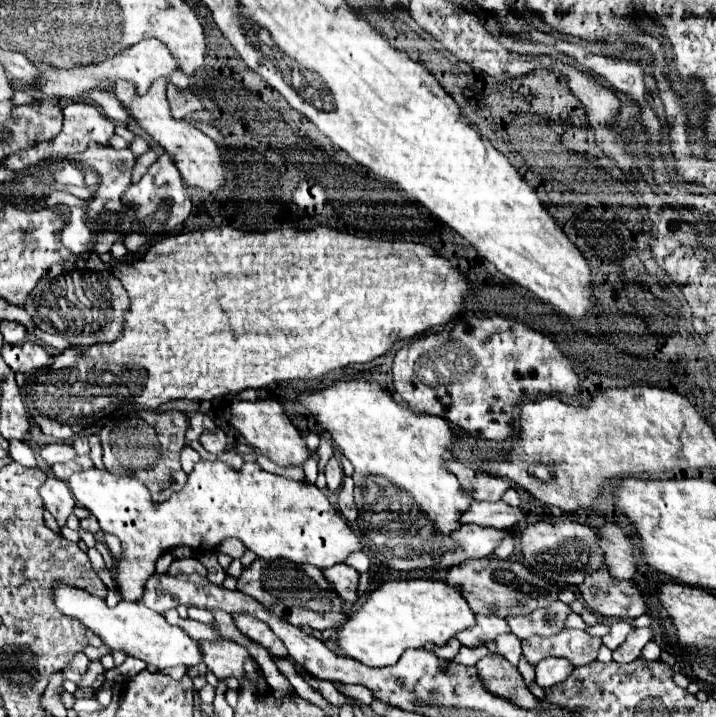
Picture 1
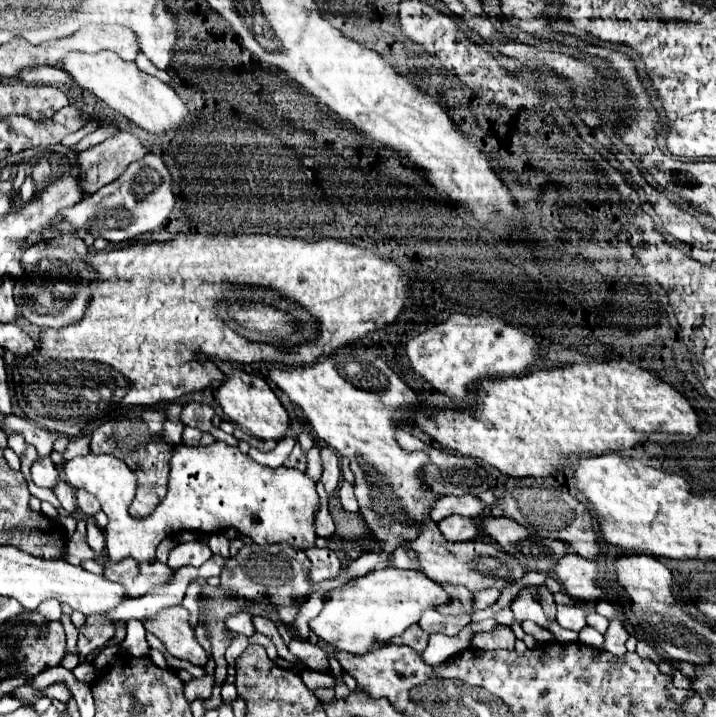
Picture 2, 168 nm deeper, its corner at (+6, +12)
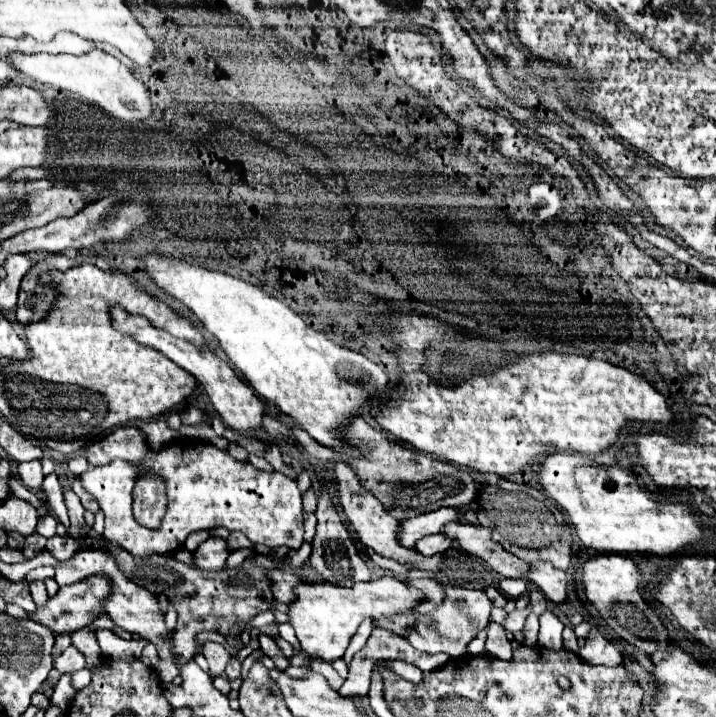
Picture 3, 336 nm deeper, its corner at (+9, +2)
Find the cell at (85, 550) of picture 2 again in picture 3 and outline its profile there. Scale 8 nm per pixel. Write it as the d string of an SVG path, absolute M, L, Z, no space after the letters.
M63 488L63 494L65 494L67 510L69 510L69 520L71 520L71 526L67 528L67 534L71 538L81 538L83 536L83 528L85 528L85 518L83 518L85 510L83 510L79 498L75 496L75 492L71 488Z

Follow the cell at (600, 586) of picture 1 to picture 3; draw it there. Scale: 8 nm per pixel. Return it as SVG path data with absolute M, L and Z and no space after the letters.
M533 564L529 580L533 580L553 604L561 604L567 598L567 574L563 570L549 564Z

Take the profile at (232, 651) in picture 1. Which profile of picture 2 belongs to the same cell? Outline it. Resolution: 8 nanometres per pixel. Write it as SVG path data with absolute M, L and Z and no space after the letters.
M170 606L158 612L154 618L146 618L144 628L146 632L162 640L162 644L174 658L188 660L194 666L204 666L208 654L198 644L194 628L188 622L188 616L190 612L184 606Z

